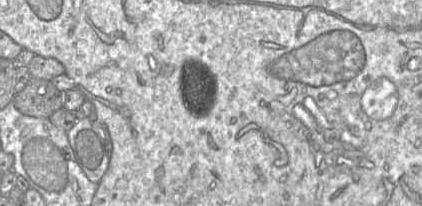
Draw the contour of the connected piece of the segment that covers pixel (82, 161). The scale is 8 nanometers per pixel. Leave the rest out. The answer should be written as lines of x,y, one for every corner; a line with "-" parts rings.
83,118
67,132
77,163
98,184
106,173
112,153
112,142
106,127
96,118

